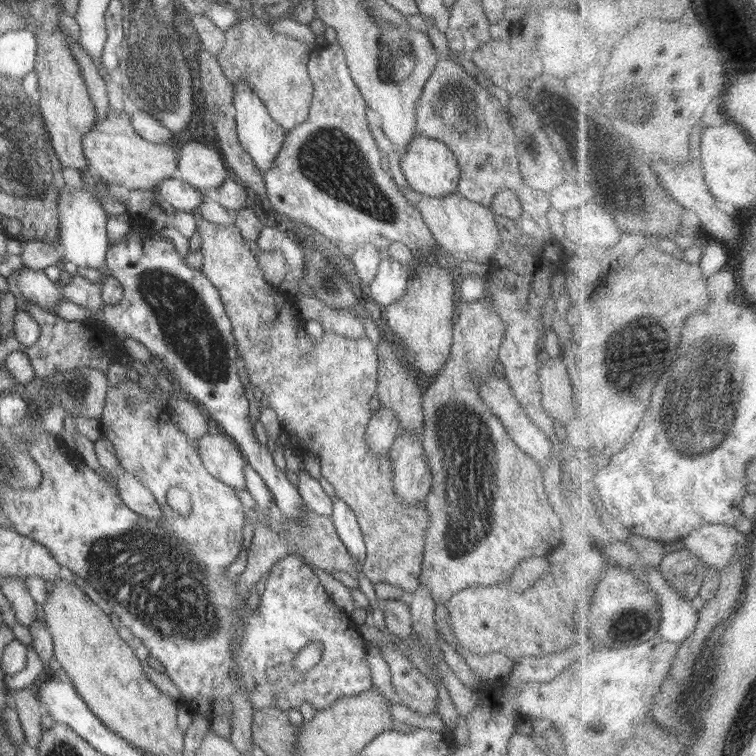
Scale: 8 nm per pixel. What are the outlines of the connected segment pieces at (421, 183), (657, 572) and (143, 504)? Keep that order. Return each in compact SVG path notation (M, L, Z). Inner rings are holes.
M416 134L400 159L401 172L412 190L432 198L442 198L448 194L457 193L460 167L449 146L444 142Z
M660 567L649 568L645 578L650 582L654 592L658 594L658 600L662 606L659 634L664 636L666 640L682 645L694 634L694 630L700 622L698 604L681 595L668 582Z
M124 468L110 471L114 479L118 482L118 491L121 500L136 514L160 520L162 518L162 507L155 499L155 496L132 474L129 474Z

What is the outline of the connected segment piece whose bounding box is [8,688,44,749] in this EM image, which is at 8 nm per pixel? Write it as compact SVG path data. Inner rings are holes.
M32 688L9 689L14 700L14 708L18 712L20 724L28 746L37 749L42 738L42 724L40 722L42 713L41 702L36 698Z

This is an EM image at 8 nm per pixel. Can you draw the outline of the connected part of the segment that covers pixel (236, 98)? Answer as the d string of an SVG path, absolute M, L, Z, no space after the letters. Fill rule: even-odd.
M238 82L233 91L234 120L237 126L237 136L246 154L253 158L254 164L260 168L260 171L267 172L274 166L274 160L278 152L283 148L286 129L276 123L268 114L266 105L258 98L258 95L246 82Z

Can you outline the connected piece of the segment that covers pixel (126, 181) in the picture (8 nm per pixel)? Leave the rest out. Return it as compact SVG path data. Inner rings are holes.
M108 108L108 116L96 120L94 128L82 138L82 152L86 157L88 168L102 181L126 190L154 190L164 179L178 176L175 142L153 144L136 134L129 118L130 112L114 112Z

